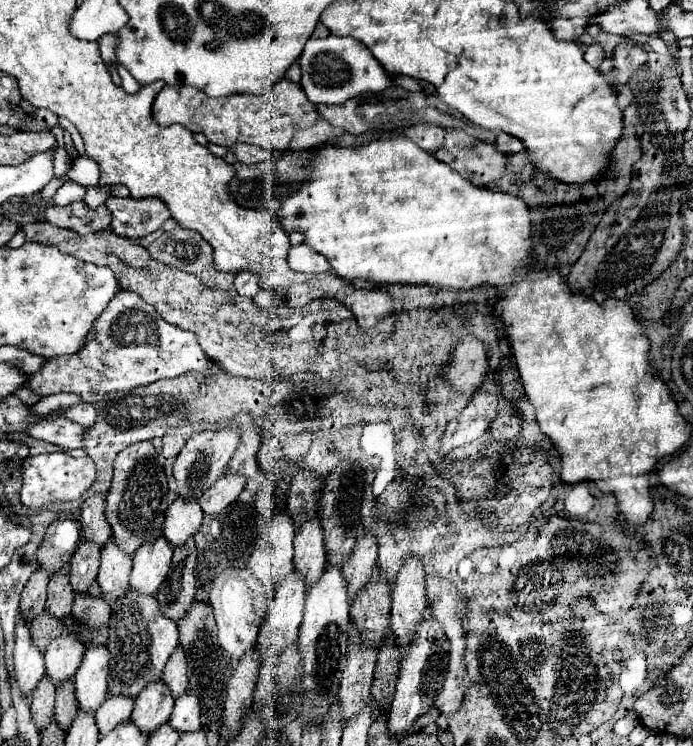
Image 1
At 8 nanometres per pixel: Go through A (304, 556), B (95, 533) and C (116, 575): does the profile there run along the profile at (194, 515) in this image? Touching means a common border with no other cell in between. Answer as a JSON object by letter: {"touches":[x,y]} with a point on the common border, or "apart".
{"A":"apart","B":"apart","C":"apart"}

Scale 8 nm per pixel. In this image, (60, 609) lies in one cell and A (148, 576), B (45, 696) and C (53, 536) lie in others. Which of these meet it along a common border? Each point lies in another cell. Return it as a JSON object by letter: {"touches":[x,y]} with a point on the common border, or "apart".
{"A":"apart","B":"apart","C":{"touches":[59,570]}}

